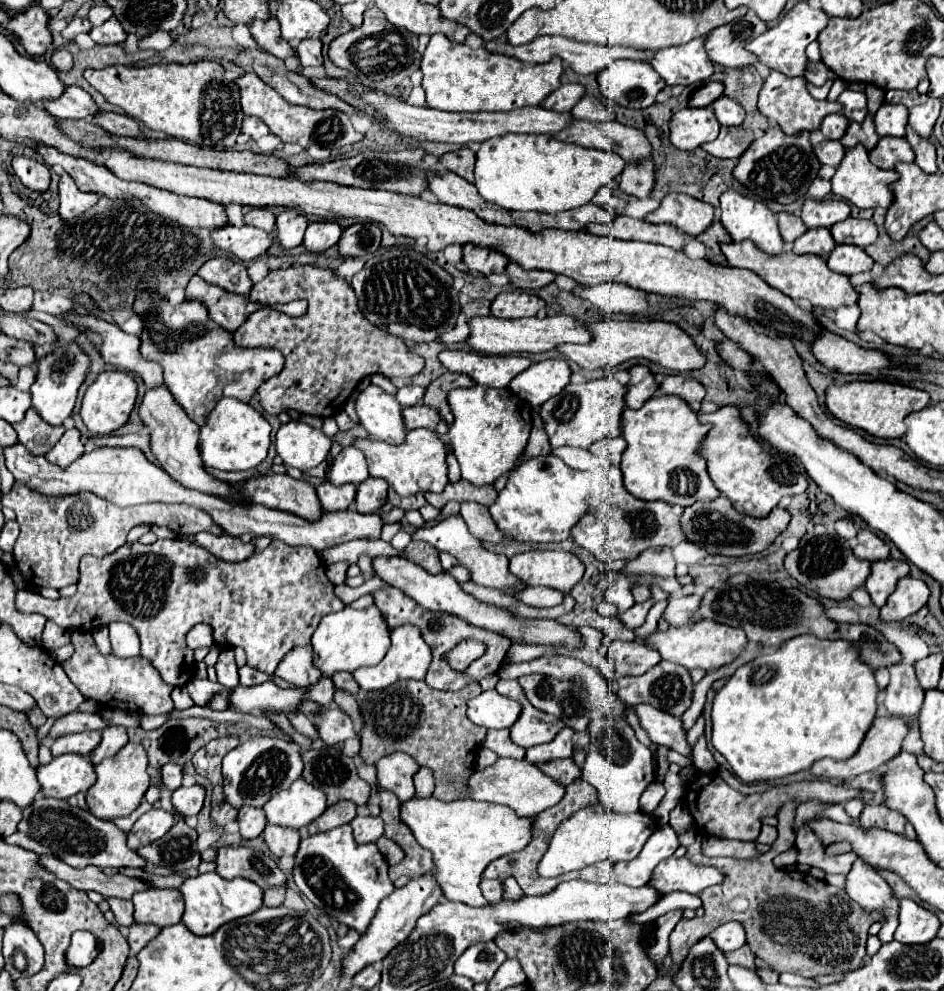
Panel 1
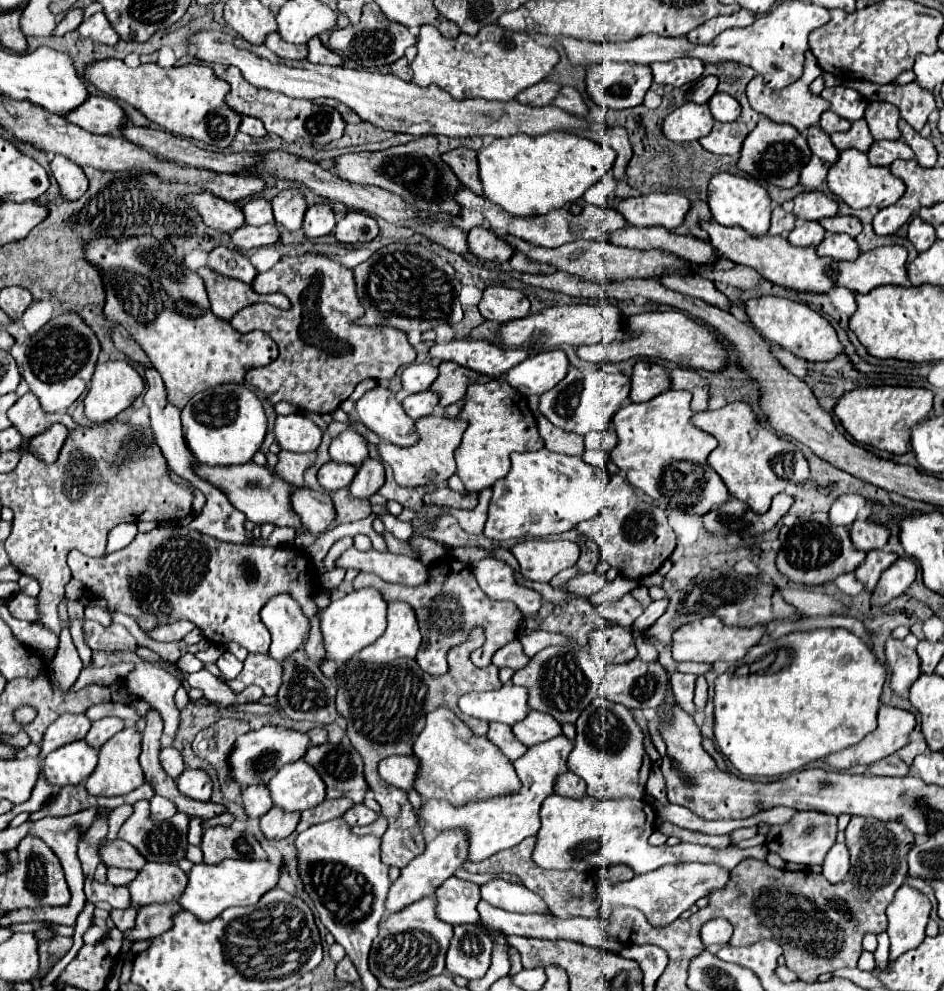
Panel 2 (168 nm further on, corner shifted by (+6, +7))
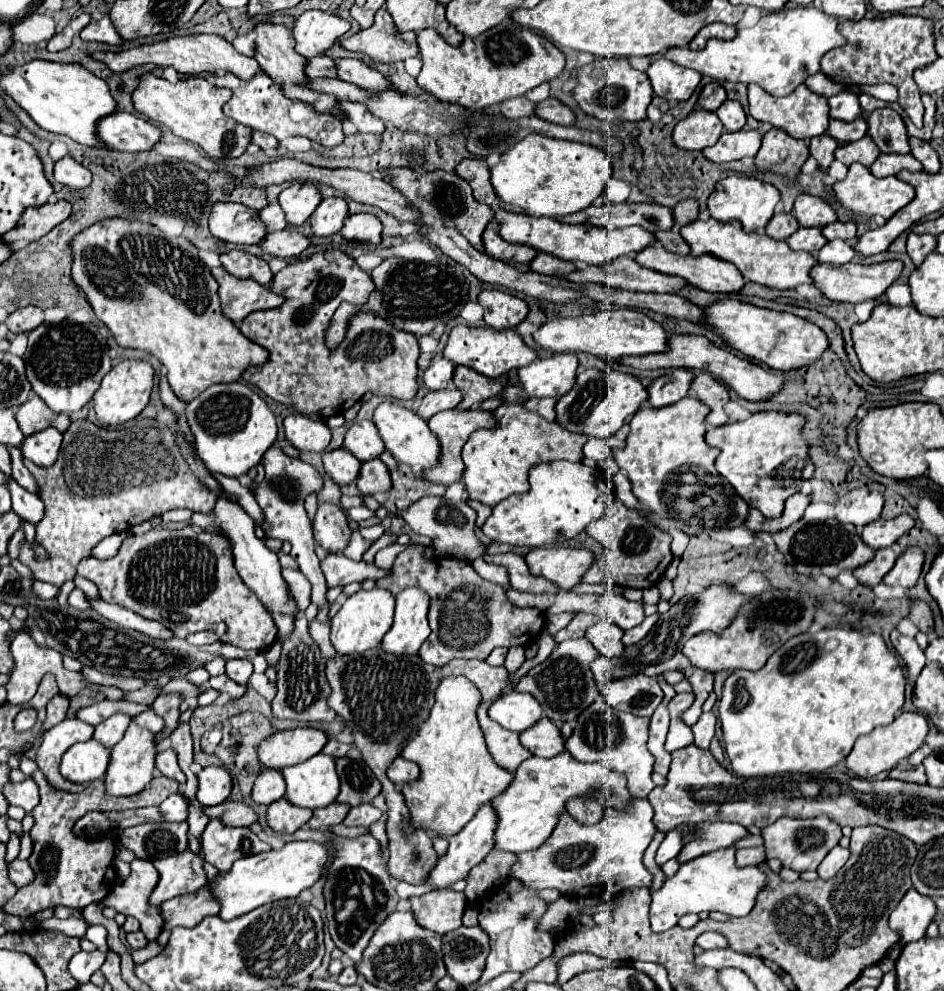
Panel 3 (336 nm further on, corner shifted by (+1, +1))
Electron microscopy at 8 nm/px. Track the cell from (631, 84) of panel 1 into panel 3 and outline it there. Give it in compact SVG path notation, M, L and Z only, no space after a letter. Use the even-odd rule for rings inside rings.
M596 59L576 71L576 87L572 91L578 107L602 121L642 121L652 101L652 87L646 73L634 69L626 59Z

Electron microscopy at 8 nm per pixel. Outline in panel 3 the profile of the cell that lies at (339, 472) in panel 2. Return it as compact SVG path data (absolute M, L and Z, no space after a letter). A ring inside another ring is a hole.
M344 447L324 453L322 461L324 461L326 475L328 475L330 479L334 479L334 483L338 483L338 485L348 485L348 483L352 483L352 481L358 479L360 461L358 461L350 451L346 451Z

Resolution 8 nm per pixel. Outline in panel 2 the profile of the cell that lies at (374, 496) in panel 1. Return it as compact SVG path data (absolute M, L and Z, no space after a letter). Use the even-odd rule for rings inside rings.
M367 459L359 469L357 475L353 479L353 483L349 485L349 491L353 497L359 499L369 499L373 493L377 493L381 489L381 485L385 483L385 469L379 461L375 459Z

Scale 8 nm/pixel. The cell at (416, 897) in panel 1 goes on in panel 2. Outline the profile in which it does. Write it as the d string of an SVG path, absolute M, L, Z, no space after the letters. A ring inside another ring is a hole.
M455 831L453 833L439 833L431 843L427 843L427 849L419 857L415 857L407 867L401 869L399 879L395 883L391 883L391 889L389 889L389 895L385 901L385 911L389 915L393 915L423 897L431 897L437 891L437 887L445 879L449 879L457 871L457 867L461 867L465 863L465 857L467 857L465 835L455 833Z

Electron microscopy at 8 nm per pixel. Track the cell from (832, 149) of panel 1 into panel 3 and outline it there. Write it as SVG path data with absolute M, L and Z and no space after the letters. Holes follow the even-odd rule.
M820 135L820 137L814 137L810 139L810 155L818 161L818 165L822 169L828 169L830 163L834 161L834 151L838 147L838 141L832 139L830 135Z

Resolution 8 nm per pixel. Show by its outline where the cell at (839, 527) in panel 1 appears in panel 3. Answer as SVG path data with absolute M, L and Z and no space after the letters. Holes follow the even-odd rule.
M866 487L852 489L836 501L836 519L840 523L854 523L856 527L864 527L880 517L882 505L884 497L878 491L870 491Z

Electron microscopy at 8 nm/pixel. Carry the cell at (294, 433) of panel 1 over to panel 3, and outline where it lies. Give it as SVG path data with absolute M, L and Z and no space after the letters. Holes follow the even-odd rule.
M292 413L284 419L286 439L300 451L322 453L330 443L330 429L324 421L310 419L302 413Z

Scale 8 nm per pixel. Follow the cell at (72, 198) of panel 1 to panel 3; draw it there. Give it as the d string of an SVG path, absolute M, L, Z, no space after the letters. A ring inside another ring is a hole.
M70 155L62 157L60 161L56 161L56 167L54 167L54 177L56 181L72 187L72 189L82 189L82 187L88 187L90 181L92 181L92 173L76 163Z

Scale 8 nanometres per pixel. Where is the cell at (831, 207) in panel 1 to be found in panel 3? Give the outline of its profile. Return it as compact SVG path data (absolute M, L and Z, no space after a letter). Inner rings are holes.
M808 193L796 197L794 215L802 227L824 227L836 221L836 211L824 199Z

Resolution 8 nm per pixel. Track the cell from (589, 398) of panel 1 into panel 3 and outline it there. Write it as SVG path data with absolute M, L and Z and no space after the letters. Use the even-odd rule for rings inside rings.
M588 369L578 373L576 385L558 399L556 403L556 421L562 423L562 427L570 429L572 433L584 433L590 437L606 437L598 433L610 433L614 435L626 419L630 419L646 401L648 393L644 385L630 373L622 371L600 371L600 369Z

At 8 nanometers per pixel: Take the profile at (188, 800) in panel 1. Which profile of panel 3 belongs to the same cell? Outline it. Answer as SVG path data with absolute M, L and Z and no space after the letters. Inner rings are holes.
M206 767L198 773L200 789L198 789L198 801L208 805L218 805L226 801L232 793L232 777L224 767Z

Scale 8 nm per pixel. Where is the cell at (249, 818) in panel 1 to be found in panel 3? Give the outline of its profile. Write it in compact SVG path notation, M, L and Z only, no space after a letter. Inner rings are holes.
M264 769L254 783L252 789L252 801L256 805L270 805L274 803L278 797L282 797L286 793L286 781L282 777L280 771L276 769Z

